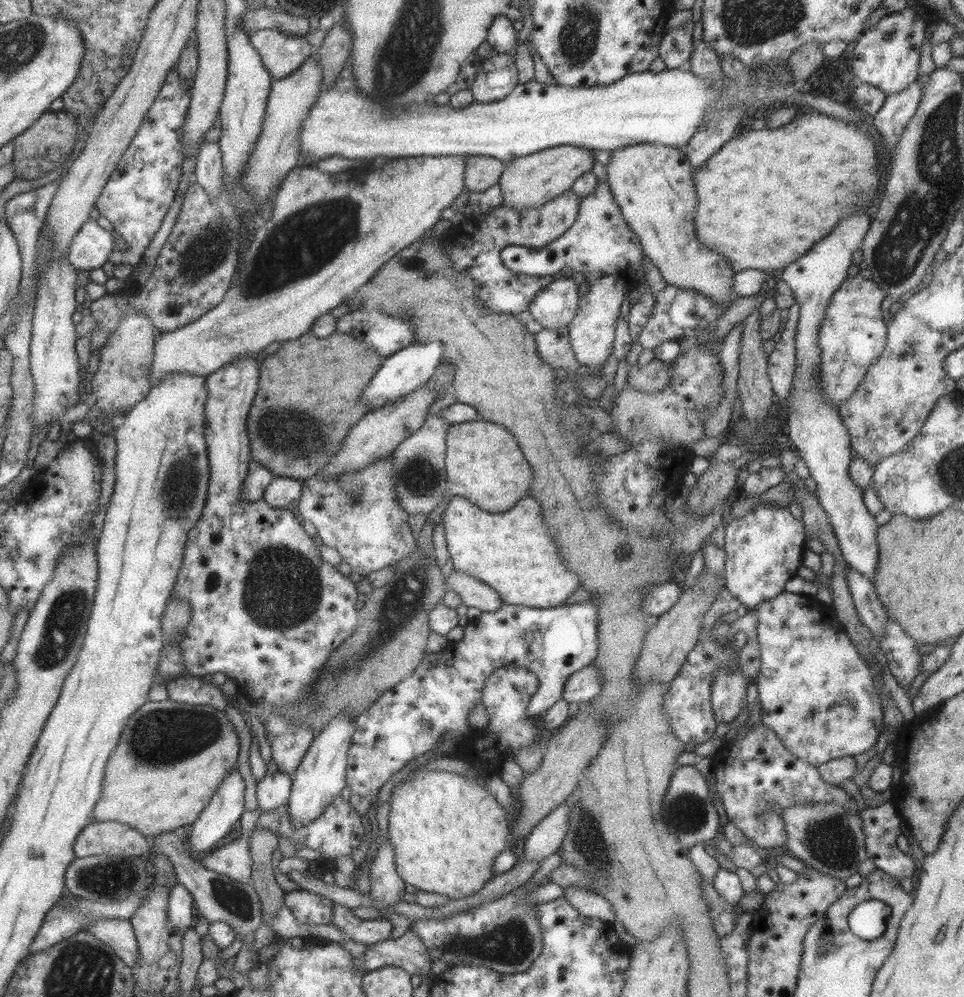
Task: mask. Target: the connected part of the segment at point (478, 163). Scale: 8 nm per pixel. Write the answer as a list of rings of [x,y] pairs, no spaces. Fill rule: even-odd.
[[[469,155],[463,167],[464,188],[471,192],[483,192],[497,183],[505,162],[483,155]]]

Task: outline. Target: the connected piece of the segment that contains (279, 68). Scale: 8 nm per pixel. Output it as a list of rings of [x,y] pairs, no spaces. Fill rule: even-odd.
[[[260,29],[249,36],[249,43],[257,54],[259,54],[264,70],[275,80],[286,78],[289,74],[295,73],[295,70],[306,62],[309,54],[313,53],[313,48],[302,37],[294,37],[275,29]]]

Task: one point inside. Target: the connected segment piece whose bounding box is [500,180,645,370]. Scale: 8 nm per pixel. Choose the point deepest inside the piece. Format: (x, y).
(599, 244)

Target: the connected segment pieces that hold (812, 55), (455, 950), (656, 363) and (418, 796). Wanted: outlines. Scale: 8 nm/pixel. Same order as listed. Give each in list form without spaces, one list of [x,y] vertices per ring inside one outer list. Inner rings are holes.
[[[807,42],[789,55],[786,64],[791,70],[793,82],[798,86],[802,86],[823,62],[821,48],[822,46],[817,42]]]
[[[534,885],[514,889],[499,898],[475,905],[471,909],[455,911],[441,919],[427,917],[415,919],[408,930],[413,930],[417,938],[427,948],[430,961],[441,960],[447,966],[486,967],[500,974],[511,975],[525,972],[531,967],[541,952],[541,929],[535,919],[535,902],[529,901],[529,892]]]
[[[653,357],[644,366],[637,366],[631,372],[629,369],[626,374],[626,382],[629,383],[629,387],[633,387],[637,391],[645,393],[661,391],[669,383],[673,363],[675,363],[675,359],[671,362],[665,362]]]
[[[419,768],[409,778],[408,770],[404,773],[405,781],[391,789],[387,819],[387,840],[393,845],[397,874],[418,890],[441,894],[450,900],[475,894],[493,876],[491,864],[495,856],[510,847],[505,810],[476,779],[467,780],[463,775],[438,769]]]

